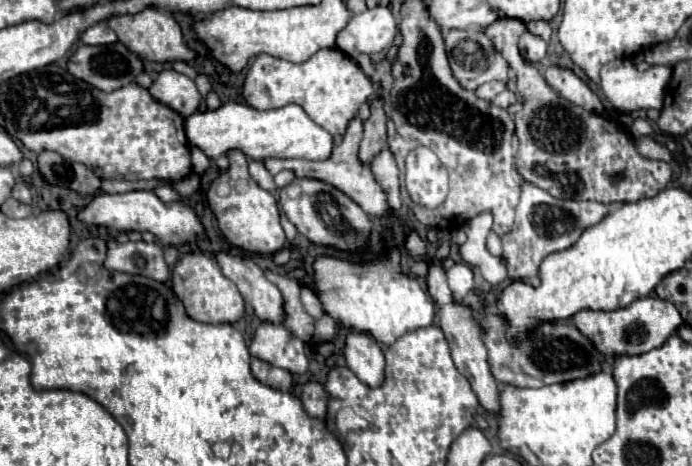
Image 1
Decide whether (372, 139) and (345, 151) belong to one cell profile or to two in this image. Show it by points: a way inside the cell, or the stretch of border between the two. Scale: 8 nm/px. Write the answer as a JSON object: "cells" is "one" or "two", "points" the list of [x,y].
{"cells":"two","points":[[364,122],[364,133],[362,134],[358,156],[361,161],[370,164]]}

